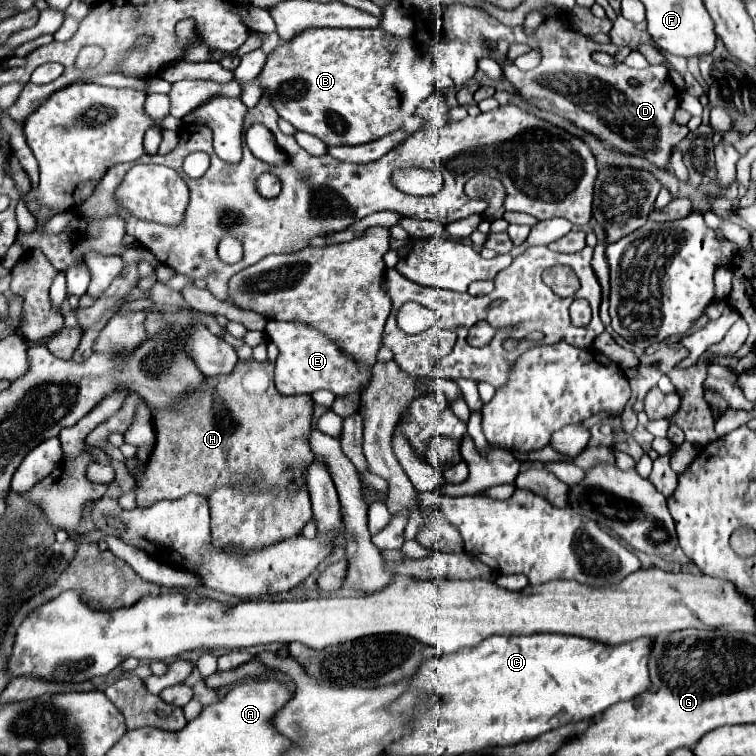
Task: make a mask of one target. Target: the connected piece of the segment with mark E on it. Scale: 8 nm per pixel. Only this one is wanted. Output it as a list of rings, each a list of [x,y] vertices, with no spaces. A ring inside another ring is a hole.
[[[269,320],[265,334],[269,342],[279,348],[275,362],[275,386],[281,394],[309,394],[315,390],[329,390],[337,396],[345,396],[355,390],[363,390],[371,380],[369,368],[349,360],[349,356],[345,356],[327,336],[317,334],[317,330],[305,324]]]

